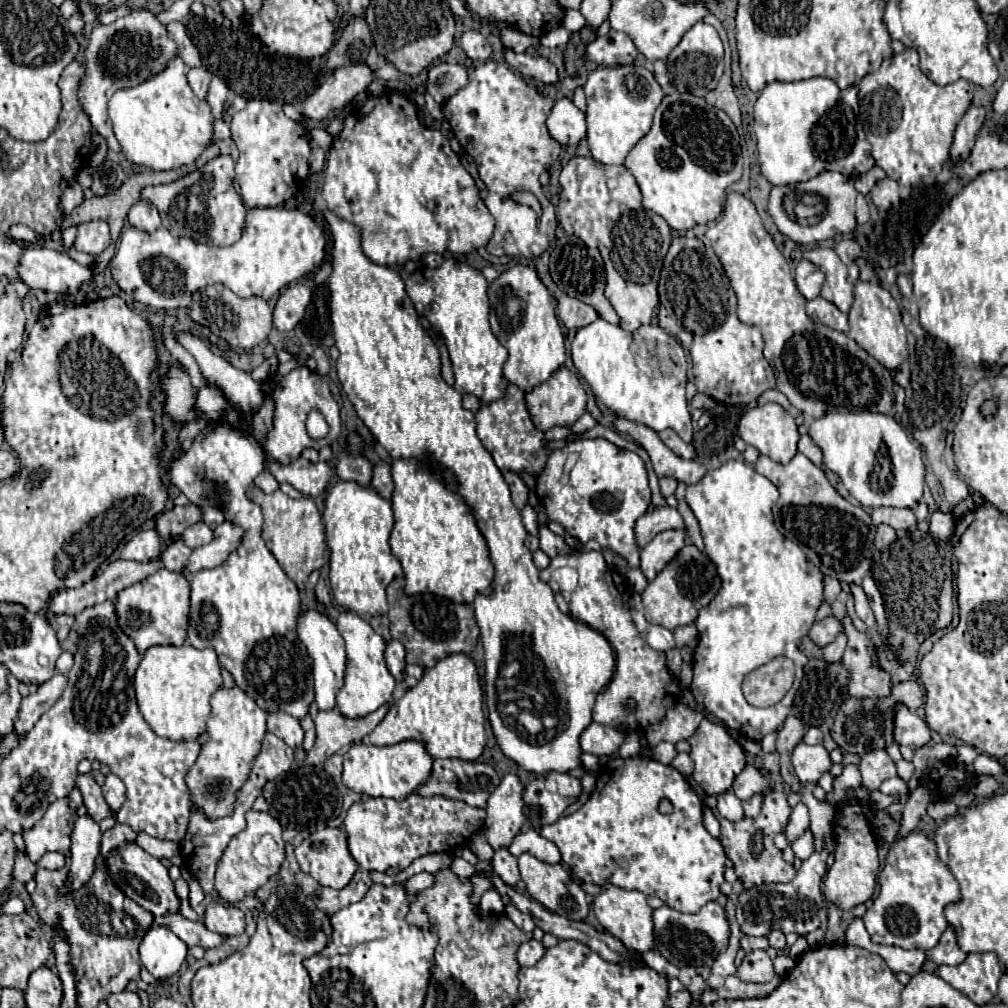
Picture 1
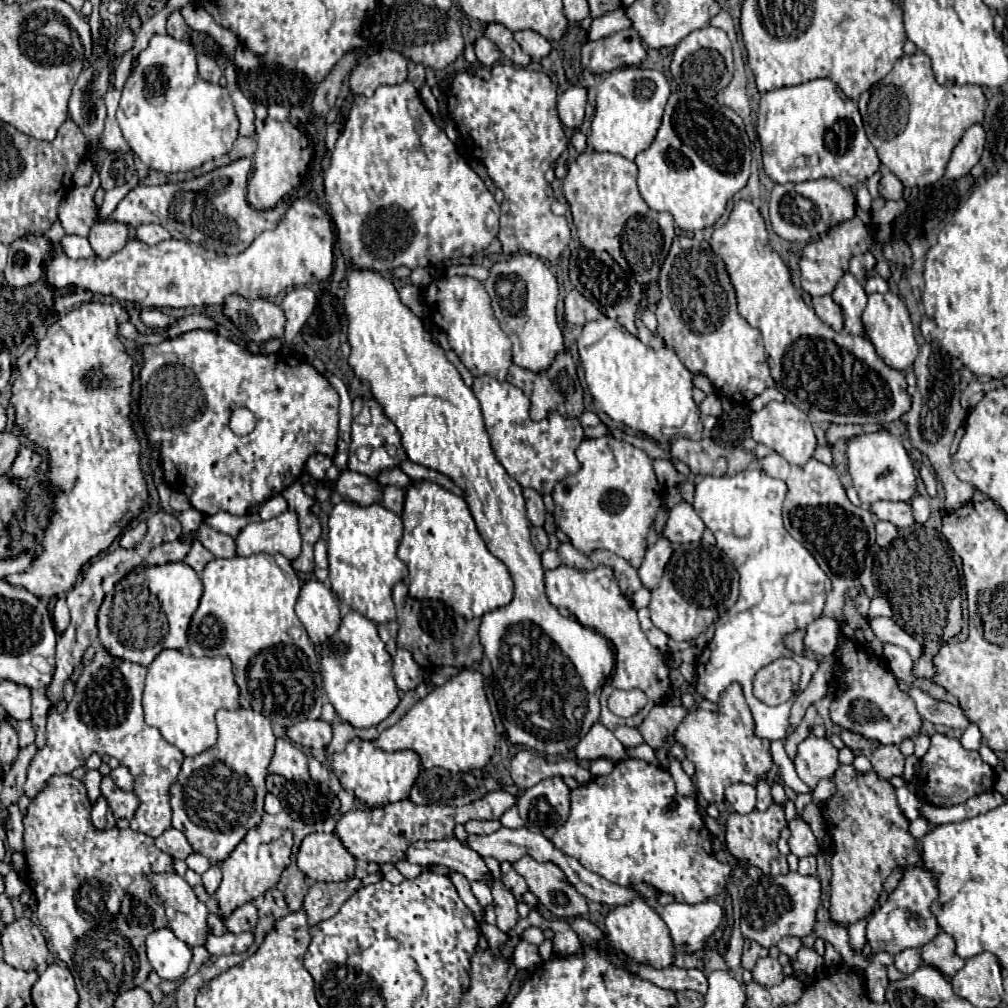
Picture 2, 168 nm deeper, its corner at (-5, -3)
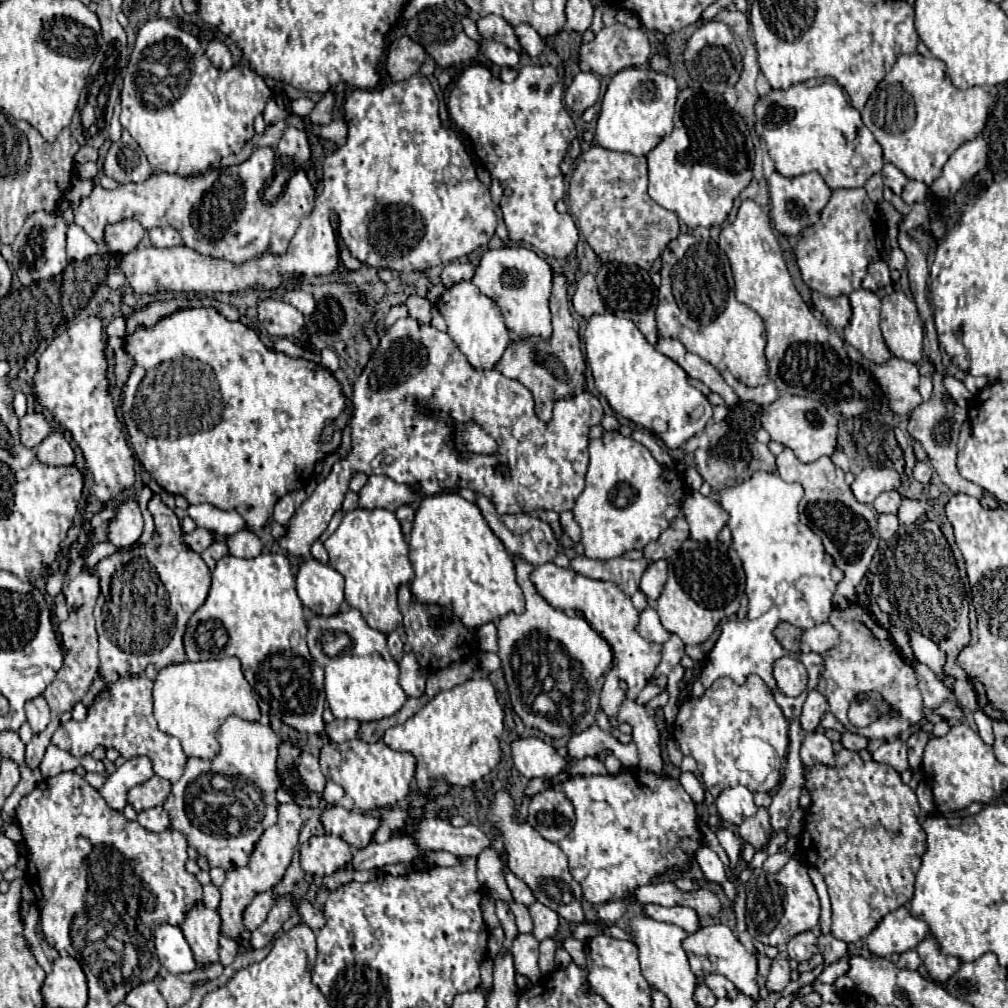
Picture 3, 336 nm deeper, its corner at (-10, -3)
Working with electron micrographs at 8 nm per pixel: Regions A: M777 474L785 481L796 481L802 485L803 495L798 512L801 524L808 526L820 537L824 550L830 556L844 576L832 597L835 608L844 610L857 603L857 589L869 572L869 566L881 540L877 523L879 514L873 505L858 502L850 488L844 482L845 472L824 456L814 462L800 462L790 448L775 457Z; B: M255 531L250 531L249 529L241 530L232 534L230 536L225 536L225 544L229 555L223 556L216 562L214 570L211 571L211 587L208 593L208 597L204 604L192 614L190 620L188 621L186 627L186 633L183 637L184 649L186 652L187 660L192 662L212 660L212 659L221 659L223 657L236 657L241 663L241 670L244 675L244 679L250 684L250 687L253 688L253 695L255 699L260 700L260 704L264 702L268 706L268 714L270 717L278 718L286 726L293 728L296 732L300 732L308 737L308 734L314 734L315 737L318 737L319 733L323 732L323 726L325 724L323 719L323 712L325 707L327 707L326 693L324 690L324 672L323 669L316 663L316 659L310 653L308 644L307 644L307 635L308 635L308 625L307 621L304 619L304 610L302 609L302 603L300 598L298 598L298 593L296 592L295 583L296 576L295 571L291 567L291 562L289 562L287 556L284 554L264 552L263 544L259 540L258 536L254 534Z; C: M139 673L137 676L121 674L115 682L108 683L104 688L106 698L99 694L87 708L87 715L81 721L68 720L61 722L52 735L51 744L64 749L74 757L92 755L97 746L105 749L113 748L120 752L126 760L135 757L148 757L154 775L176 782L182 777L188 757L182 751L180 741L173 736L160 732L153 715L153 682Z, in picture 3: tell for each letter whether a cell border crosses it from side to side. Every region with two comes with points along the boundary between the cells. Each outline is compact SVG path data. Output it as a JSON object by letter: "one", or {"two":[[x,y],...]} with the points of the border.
{"A":"one","B":{"two":[[263,552],[250,558],[229,555]]},"C":"one"}

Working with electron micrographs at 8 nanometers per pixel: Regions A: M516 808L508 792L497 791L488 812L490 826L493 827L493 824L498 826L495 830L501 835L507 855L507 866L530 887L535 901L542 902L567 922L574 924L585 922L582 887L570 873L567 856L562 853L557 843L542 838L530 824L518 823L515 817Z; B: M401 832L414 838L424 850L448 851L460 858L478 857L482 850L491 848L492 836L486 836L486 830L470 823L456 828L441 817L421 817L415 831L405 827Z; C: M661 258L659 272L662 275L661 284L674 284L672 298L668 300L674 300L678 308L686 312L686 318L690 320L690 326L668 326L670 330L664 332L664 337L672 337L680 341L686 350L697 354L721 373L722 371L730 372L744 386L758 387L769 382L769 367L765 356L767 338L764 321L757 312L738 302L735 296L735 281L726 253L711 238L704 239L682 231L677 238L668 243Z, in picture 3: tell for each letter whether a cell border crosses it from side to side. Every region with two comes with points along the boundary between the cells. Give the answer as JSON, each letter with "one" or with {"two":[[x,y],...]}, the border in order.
{"A":"one","B":"one","C":"one"}

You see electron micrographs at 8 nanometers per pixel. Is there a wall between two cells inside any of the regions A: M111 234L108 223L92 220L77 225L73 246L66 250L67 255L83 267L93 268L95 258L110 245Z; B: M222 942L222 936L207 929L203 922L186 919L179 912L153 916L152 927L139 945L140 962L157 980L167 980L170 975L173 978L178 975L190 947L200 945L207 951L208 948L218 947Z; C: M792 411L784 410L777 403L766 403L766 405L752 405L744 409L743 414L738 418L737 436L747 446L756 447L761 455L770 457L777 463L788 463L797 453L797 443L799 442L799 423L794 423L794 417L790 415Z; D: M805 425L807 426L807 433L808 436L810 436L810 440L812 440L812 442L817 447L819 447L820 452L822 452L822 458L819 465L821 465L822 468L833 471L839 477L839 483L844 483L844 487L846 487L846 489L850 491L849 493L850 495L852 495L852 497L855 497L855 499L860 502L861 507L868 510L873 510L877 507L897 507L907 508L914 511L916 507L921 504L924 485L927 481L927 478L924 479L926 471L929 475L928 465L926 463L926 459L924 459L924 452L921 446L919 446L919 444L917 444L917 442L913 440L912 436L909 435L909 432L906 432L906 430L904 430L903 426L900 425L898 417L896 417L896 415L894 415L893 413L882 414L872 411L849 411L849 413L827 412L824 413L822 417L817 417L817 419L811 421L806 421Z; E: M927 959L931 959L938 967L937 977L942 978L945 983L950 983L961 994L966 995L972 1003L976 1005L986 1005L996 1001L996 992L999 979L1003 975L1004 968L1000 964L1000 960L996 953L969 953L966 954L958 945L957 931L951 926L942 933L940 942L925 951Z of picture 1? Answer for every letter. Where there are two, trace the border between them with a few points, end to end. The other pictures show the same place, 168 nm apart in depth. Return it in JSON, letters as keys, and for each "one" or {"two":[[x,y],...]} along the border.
{"A":{"two":[[72,246],[77,250],[91,254],[94,258]]},"B":{"two":[[153,924],[167,926],[188,948]]},"C":"one","D":"one","E":{"two":[[967,954],[965,959],[958,964],[941,964],[939,966]]}}

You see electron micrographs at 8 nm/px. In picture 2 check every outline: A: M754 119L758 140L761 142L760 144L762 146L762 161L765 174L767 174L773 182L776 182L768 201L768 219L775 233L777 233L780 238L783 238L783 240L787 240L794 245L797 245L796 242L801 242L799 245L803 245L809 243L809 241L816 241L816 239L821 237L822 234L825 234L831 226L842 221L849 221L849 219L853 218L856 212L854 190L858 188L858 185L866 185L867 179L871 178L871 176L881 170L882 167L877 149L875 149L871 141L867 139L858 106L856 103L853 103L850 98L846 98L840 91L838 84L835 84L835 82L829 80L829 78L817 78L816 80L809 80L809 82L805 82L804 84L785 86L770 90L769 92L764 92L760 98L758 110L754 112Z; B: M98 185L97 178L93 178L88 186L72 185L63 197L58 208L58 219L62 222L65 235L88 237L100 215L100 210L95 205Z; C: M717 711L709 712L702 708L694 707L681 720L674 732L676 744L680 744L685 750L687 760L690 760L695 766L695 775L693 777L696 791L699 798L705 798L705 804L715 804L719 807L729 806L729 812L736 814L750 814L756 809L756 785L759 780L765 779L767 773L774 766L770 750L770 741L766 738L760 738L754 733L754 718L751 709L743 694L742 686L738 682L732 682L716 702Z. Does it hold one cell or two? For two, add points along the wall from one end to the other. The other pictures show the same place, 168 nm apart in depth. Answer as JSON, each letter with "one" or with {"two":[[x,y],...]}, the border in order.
{"A":{"two":[[775,183],[796,182],[826,176],[832,177],[844,187],[853,191]]},"B":"one","C":{"two":[[755,786],[751,783],[733,782],[723,791],[724,803]]}}

